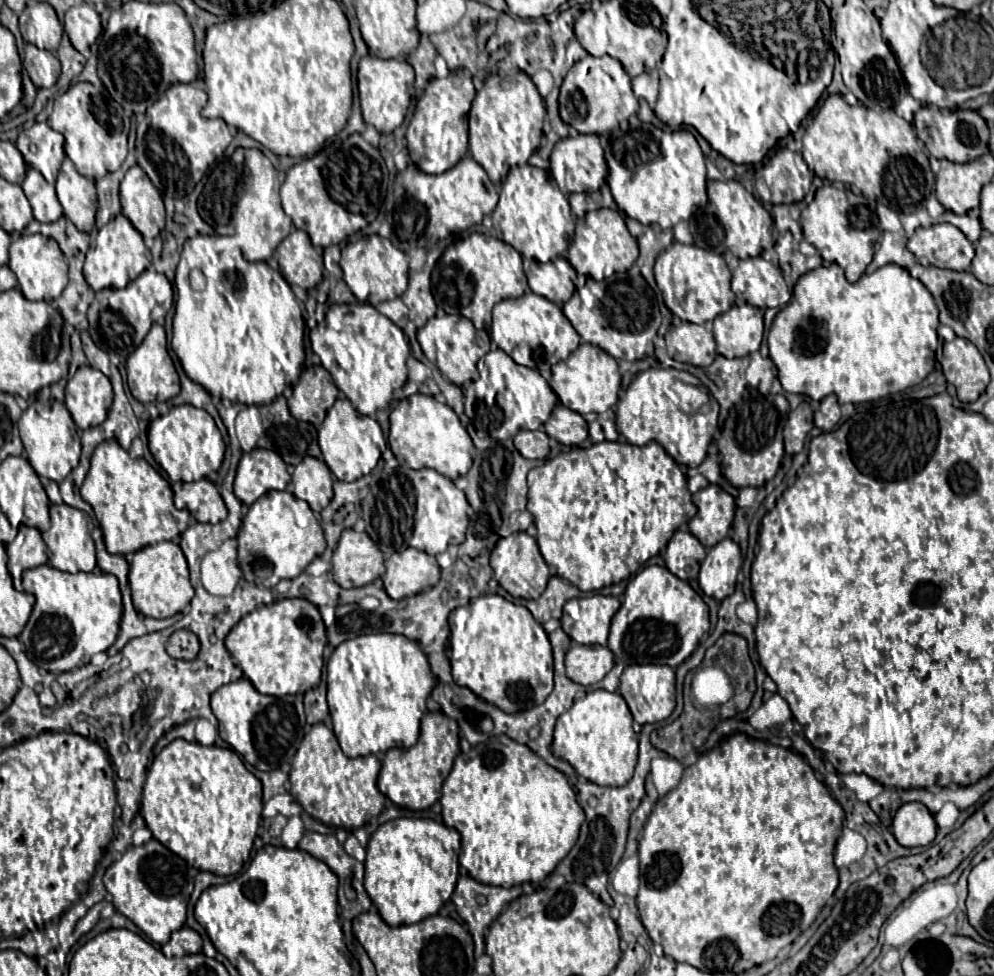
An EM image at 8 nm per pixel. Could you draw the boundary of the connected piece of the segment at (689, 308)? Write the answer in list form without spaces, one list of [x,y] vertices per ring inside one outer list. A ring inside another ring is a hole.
[[[673,243],[665,253],[661,253],[655,263],[655,281],[663,293],[665,305],[673,311],[673,315],[689,323],[703,325],[713,321],[735,301],[735,293],[731,291],[731,271],[723,257],[695,245]]]

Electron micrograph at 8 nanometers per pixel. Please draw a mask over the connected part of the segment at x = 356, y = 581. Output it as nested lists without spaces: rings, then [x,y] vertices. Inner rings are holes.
[[[353,529],[343,531],[331,565],[333,579],[343,589],[363,587],[385,573],[383,553],[367,533],[357,533]]]

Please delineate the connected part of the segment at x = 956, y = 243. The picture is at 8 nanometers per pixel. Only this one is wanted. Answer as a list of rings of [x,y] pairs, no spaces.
[[[951,223],[919,227],[907,241],[907,249],[921,263],[951,271],[967,271],[975,255],[973,243]]]

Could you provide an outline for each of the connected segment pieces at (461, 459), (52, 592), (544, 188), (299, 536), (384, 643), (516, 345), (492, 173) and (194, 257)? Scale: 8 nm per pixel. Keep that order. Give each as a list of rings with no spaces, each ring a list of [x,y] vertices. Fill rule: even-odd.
[[[421,393],[405,397],[391,411],[389,447],[395,453],[401,467],[411,467],[411,469],[431,467],[449,479],[467,475],[475,457],[473,441],[465,431],[465,427],[461,425],[455,411],[449,405],[439,403],[435,397]]]
[[[41,565],[23,571],[22,580],[13,585],[17,591],[27,591],[37,599],[27,625],[19,635],[27,657],[35,665],[49,673],[69,671],[89,663],[93,655],[107,651],[113,645],[123,613],[121,591],[115,575],[103,571],[71,575],[51,565]]]
[[[533,165],[513,167],[509,171],[499,193],[499,203],[491,216],[498,239],[515,247],[525,259],[537,259],[541,263],[563,255],[569,249],[575,231],[575,215],[571,213],[567,197],[545,169]]]
[[[267,491],[245,515],[237,533],[237,559],[243,577],[261,587],[273,587],[281,579],[295,579],[315,557],[325,551],[325,537],[311,507],[289,491]]]
[[[391,633],[365,634],[349,641],[343,641],[331,655],[327,663],[329,677],[329,712],[333,731],[339,745],[347,757],[363,757],[369,753],[385,753],[393,747],[413,747],[419,737],[419,721],[423,717],[425,699],[435,687],[435,677],[431,675],[425,653],[419,643]]]
[[[531,291],[517,299],[503,299],[493,307],[491,339],[515,363],[537,369],[545,379],[551,377],[551,367],[555,363],[567,359],[567,355],[571,351],[575,351],[581,343],[579,333],[571,327],[569,319],[563,315],[561,307]]]
[[[523,71],[507,77],[489,75],[485,79],[469,115],[469,149],[495,185],[503,183],[509,167],[526,164],[533,151],[539,148],[545,116],[544,100]]]
[[[199,235],[195,239],[187,239],[181,251],[181,261],[177,265],[174,284],[177,299],[171,347],[177,353],[189,379],[203,385],[213,397],[245,405],[271,403],[275,397],[283,393],[287,383],[291,385],[299,379],[301,365],[305,361],[303,349],[305,323],[297,297],[279,271],[271,269],[267,263],[245,261],[241,249],[235,245],[235,237]],[[197,271],[203,271],[207,279],[207,287],[203,291],[193,291]]]

